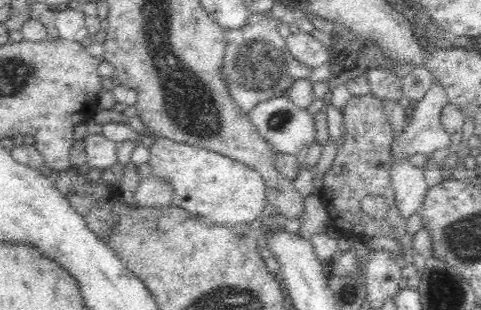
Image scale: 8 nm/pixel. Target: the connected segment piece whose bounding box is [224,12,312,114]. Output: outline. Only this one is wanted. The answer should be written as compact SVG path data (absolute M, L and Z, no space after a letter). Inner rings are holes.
M260 12L252 14L244 28L226 32L224 68L228 72L230 94L246 114L252 112L252 106L256 106L256 102L280 96L280 90L290 90L296 80L306 80L312 72L312 68L298 64L288 54L286 40L278 34L278 24L270 16L262 16Z

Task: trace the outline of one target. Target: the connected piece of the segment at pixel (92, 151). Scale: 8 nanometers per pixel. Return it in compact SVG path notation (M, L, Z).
M96 120L90 124L90 136L86 138L86 166L90 170L110 170L114 164L118 164L118 144L114 140L108 140L102 136L100 126Z

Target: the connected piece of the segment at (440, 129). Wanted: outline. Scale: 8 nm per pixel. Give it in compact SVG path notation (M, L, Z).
M438 76L432 78L430 88L426 90L420 104L414 106L410 114L408 130L402 136L404 146L410 154L430 154L442 146L450 146L450 132L442 124L442 108L448 102L446 88Z

